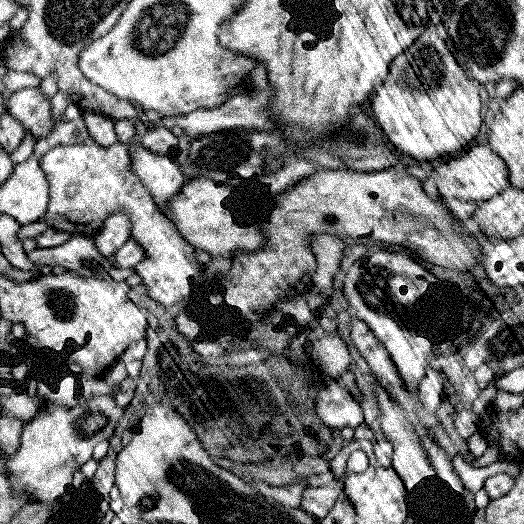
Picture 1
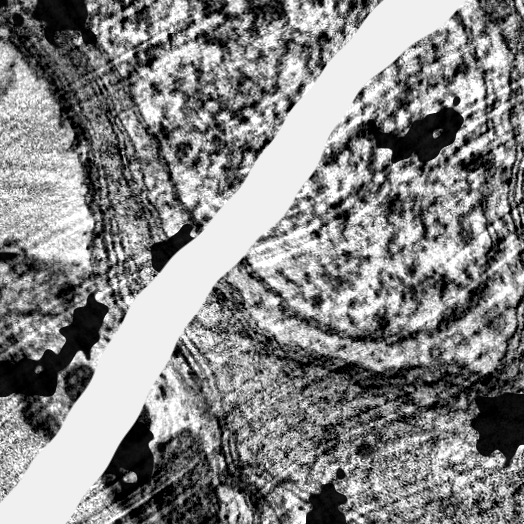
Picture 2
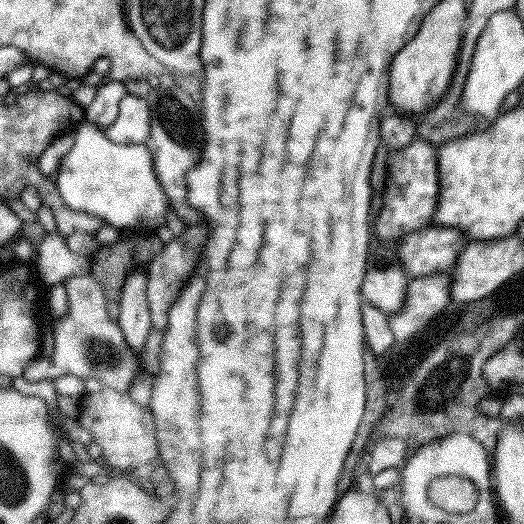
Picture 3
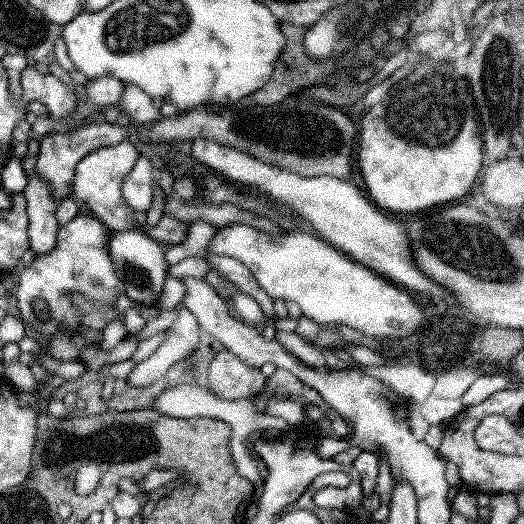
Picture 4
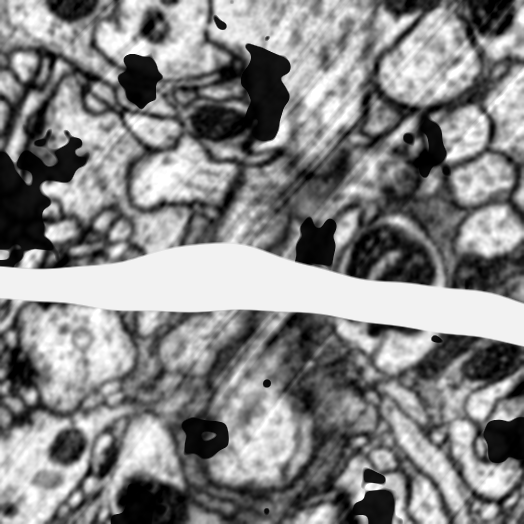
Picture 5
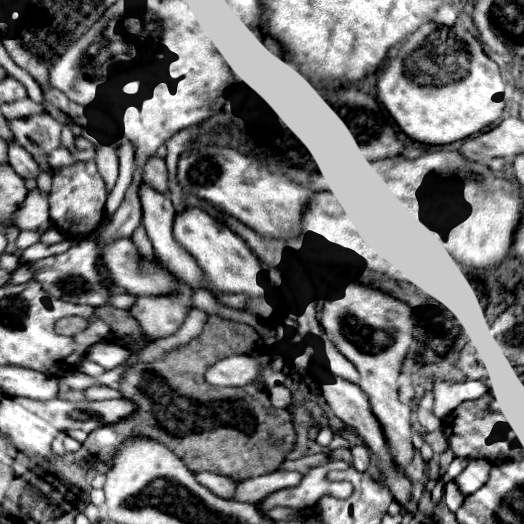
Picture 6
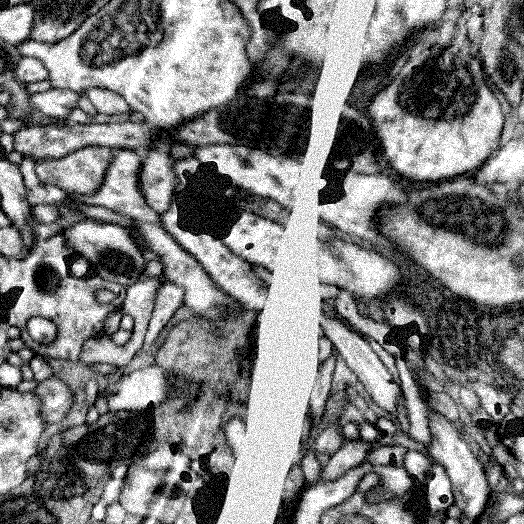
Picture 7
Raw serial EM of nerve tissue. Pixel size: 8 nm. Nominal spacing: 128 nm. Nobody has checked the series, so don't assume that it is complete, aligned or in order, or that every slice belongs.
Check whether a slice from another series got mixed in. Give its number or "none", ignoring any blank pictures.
2

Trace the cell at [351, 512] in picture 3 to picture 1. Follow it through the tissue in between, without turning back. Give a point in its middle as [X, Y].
[317, 501]

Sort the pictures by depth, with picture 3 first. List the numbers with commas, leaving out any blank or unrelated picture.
3, 5, 1, 6, 7, 4

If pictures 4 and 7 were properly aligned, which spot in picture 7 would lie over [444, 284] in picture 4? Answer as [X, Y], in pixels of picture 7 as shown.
[451, 265]

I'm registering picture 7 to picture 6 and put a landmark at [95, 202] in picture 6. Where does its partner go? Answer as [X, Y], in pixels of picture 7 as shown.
[93, 171]

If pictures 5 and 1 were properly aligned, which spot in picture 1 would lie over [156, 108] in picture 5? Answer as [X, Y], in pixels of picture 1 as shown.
[149, 132]

